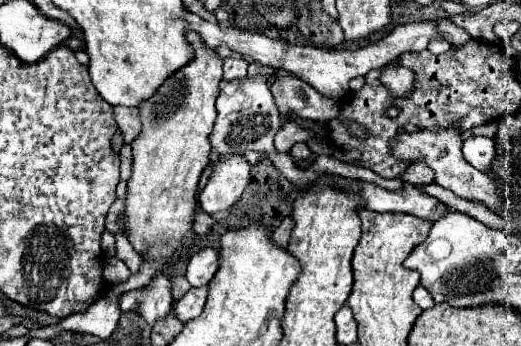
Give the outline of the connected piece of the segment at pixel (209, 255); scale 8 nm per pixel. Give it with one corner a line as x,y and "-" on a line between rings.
202,249
190,257
188,269
186,269
186,279
190,281
192,287
204,287
210,283
216,269
218,269
216,251
214,249

